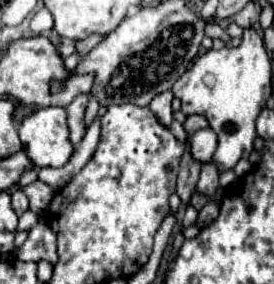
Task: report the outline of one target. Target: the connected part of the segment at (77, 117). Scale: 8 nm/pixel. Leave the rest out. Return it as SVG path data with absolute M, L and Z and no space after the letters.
M77 95L73 99L73 103L67 107L67 121L69 121L69 129L71 129L71 141L79 143L85 127L83 127L83 113L87 107L87 95Z

